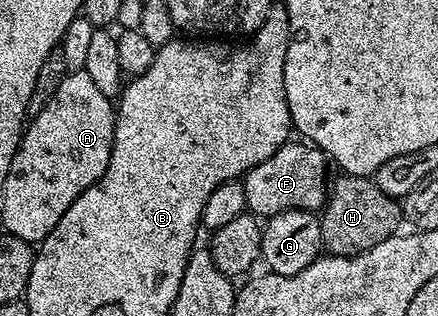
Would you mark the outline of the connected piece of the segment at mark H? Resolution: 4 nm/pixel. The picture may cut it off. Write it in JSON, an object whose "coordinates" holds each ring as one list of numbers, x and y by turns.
{"coordinates":[[341,175,338,176,338,178,338,181,334,180,332,184,330,184,328,194,325,198,325,207,324,209,320,210,319,213,321,218,321,243,326,254,335,257,354,257,363,251,371,251,371,247,375,247,375,243,383,243,383,239,394,236,394,234,398,232,397,224,402,224,403,221,403,214,401,212,401,206,399,204,398,198,383,195,383,191,379,191,377,184,368,177,351,177,348,175]]}

